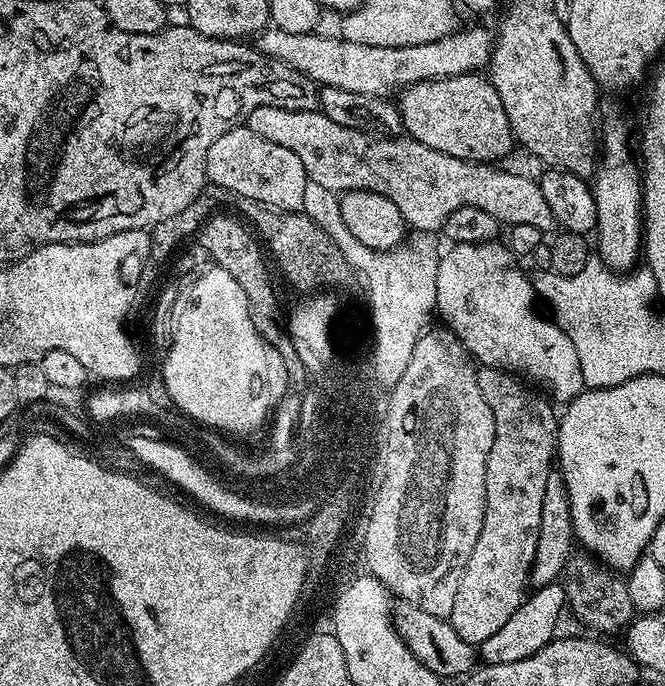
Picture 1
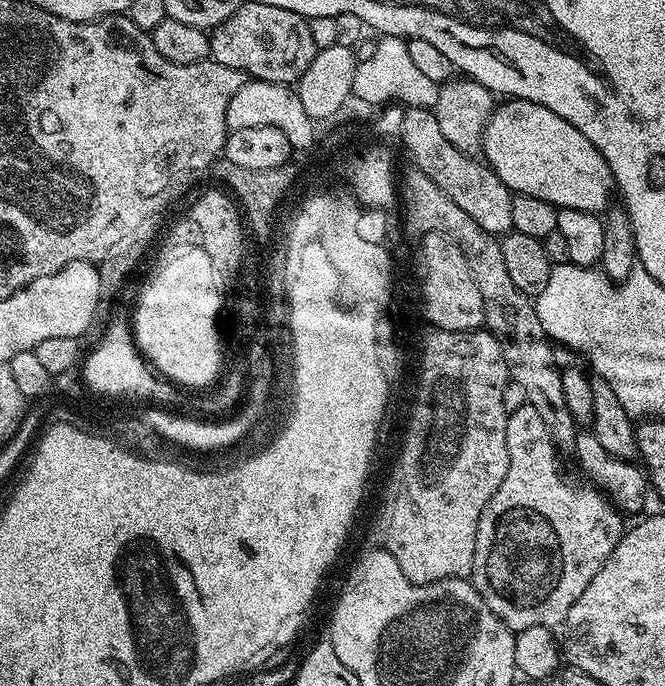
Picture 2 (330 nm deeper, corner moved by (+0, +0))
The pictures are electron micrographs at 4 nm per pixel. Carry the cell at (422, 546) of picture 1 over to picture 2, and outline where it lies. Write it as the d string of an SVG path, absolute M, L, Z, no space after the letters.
M487 330L475 332L456 332L440 334L436 332L427 338L427 356L424 364L424 387L420 391L419 407L416 407L415 420L412 420L412 432L409 432L407 448L404 448L399 467L392 476L391 491L388 491L387 507L384 512L384 524L387 525L389 548L395 552L400 567L404 568L406 578L412 584L429 584L446 578L459 580L471 577L474 566L474 538L478 538L478 518L482 518L482 510L490 498L494 498L494 490L502 486L502 478L506 478L510 466L510 454L506 454L506 422L510 411L509 405L504 405L504 391L510 388L508 363L502 354L502 346L498 346L492 333Z

